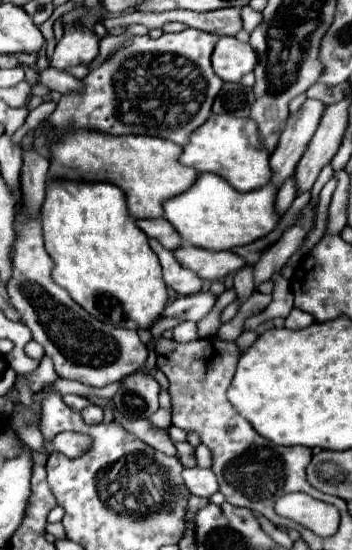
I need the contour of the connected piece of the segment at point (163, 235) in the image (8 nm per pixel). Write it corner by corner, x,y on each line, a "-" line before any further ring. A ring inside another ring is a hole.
163,217
159,219
139,219
137,221
137,227
147,235
147,237
153,237
157,239
165,249
173,251
181,245
181,239
177,235
177,231
171,227
171,223

